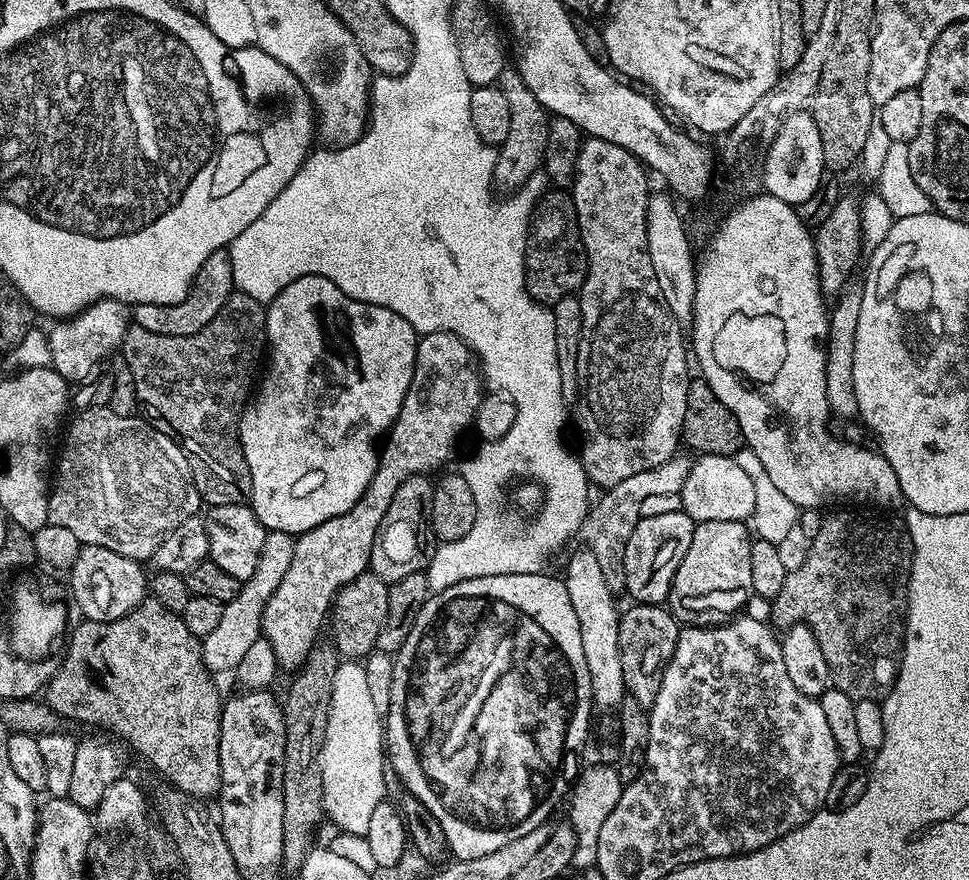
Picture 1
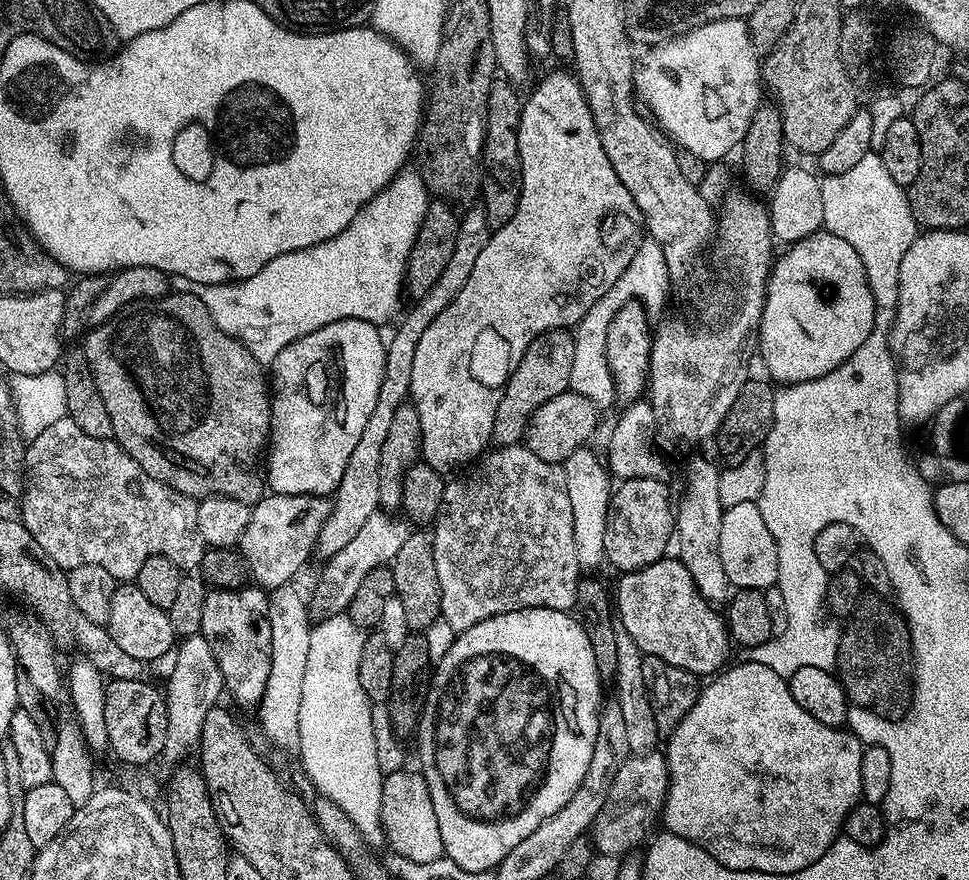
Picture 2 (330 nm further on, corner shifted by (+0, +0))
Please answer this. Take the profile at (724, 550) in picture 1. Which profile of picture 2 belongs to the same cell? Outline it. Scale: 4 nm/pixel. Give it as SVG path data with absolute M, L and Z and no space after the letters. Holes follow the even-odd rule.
M678 558L668 559L658 559L639 572L630 572L619 577L616 588L614 584L614 612L618 617L619 627L630 634L644 656L662 658L662 662L670 662L670 666L678 666L698 678L711 677L729 663L730 637L725 617L721 613L719 616L716 613L719 611L700 597L684 563Z

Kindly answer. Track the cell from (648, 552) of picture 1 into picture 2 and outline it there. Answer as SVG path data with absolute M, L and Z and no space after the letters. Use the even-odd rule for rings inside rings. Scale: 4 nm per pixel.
M634 478L615 485L612 503L608 506L608 521L606 522L606 538L604 539L604 559L617 568L617 573L627 574L639 572L650 566L665 555L668 540L674 536L674 504L668 501L668 488L663 479Z

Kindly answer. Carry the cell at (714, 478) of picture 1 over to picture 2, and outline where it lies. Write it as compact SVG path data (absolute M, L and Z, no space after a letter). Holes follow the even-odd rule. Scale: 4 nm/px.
M738 502L738 506L724 509L718 550L722 558L722 570L726 570L726 578L733 589L765 590L775 585L778 578L778 550L770 530L766 530L766 523L762 522L759 503Z

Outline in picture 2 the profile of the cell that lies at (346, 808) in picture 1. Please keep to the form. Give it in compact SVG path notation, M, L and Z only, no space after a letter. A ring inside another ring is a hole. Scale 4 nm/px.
M328 614L320 625L310 632L306 674L303 675L302 702L298 715L300 747L298 756L304 772L315 791L330 798L350 818L365 845L385 843L382 824L382 790L385 776L378 766L378 751L375 749L374 705L366 698L362 682L358 682L358 666L362 662L362 646L366 639L361 628L347 614Z

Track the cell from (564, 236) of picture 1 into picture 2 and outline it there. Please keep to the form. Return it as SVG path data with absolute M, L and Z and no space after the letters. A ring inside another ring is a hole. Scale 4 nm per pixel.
M549 330L541 336L535 336L524 357L515 361L512 371L508 374L504 397L498 402L498 410L494 414L491 438L493 445L521 443L525 439L526 429L532 422L533 414L558 394L569 391L575 341L575 335L571 331Z

